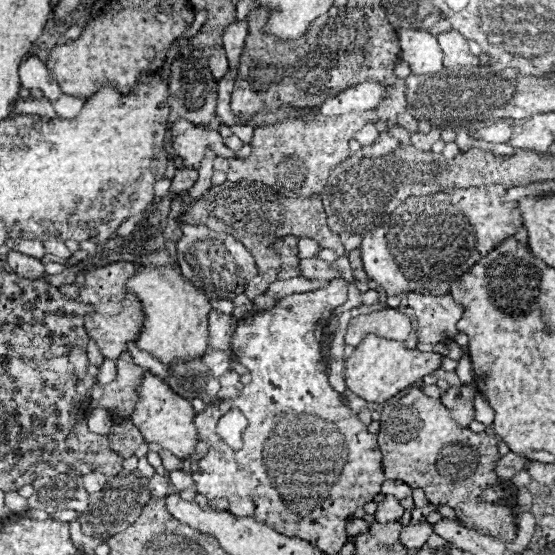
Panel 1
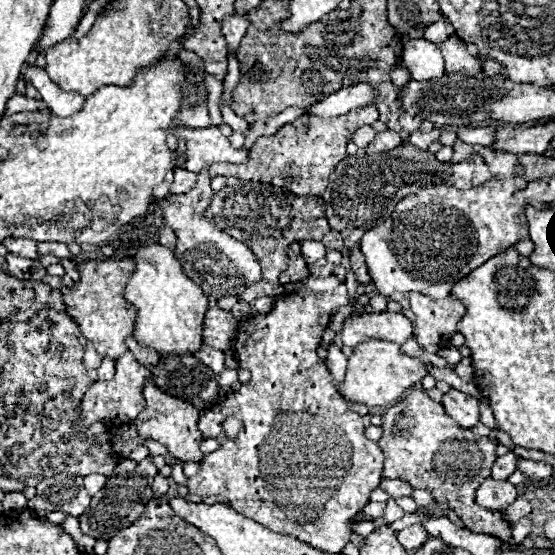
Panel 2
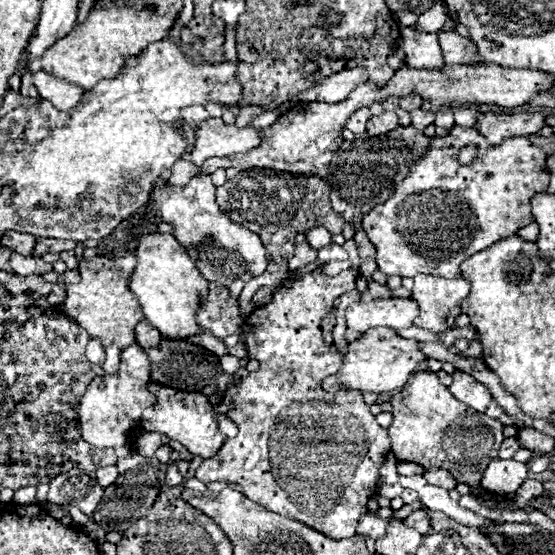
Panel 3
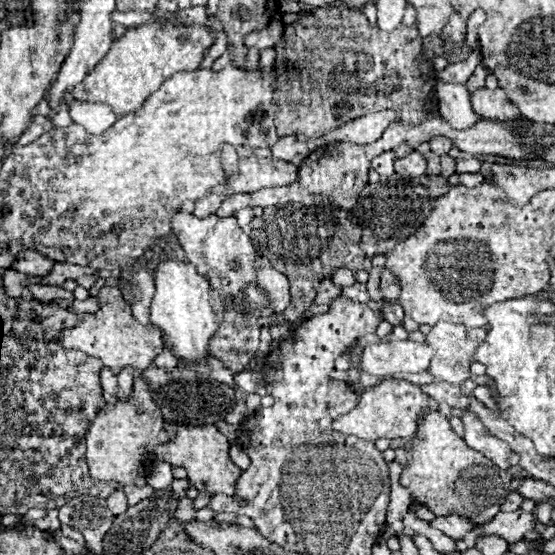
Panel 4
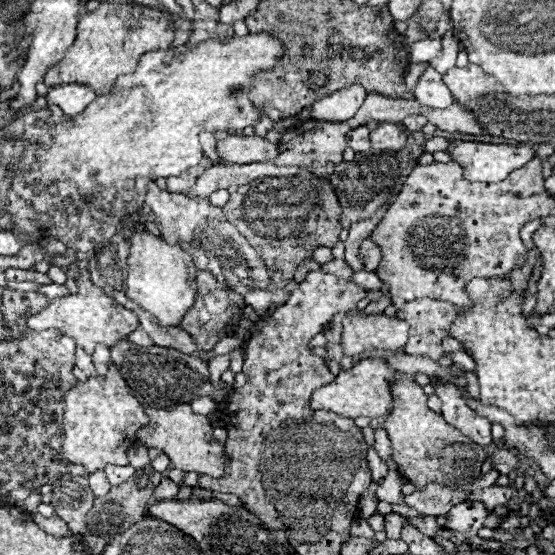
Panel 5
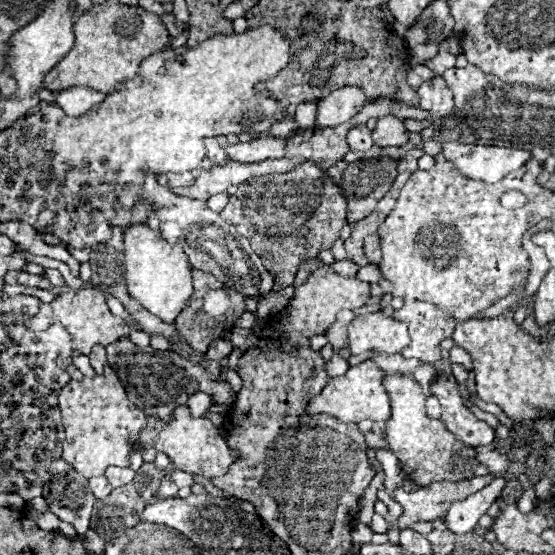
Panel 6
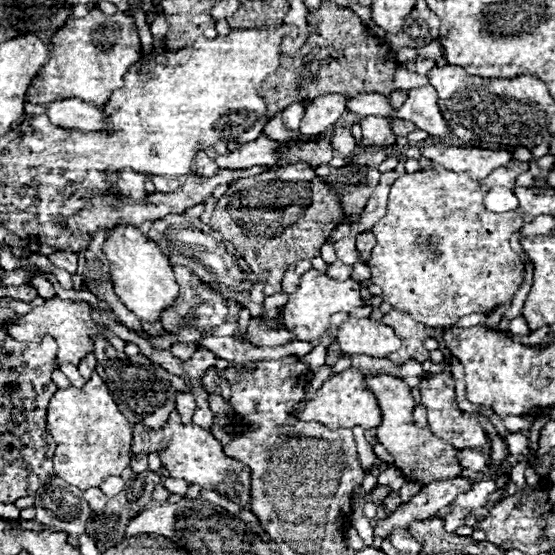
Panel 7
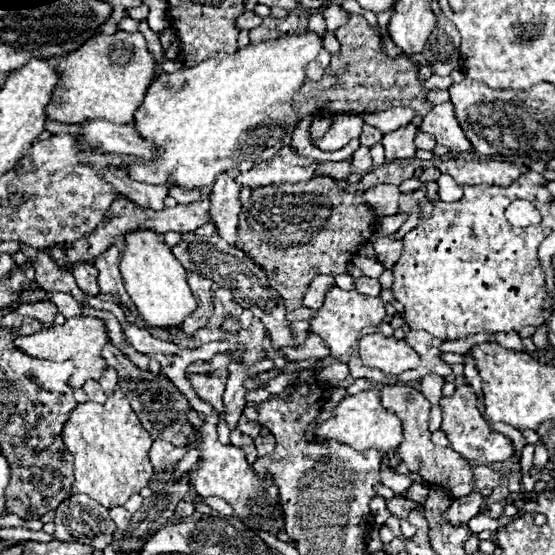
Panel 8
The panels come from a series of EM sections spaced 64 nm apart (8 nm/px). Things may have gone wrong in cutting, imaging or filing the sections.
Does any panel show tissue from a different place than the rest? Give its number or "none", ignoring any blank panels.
none

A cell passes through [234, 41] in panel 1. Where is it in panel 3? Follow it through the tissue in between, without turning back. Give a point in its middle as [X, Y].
[229, 10]

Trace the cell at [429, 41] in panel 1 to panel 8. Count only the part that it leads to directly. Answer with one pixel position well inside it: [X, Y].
[441, 122]

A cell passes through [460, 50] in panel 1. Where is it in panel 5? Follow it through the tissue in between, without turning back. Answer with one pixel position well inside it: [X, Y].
[540, 121]

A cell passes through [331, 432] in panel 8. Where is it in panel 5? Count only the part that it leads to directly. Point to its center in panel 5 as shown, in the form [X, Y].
[365, 391]

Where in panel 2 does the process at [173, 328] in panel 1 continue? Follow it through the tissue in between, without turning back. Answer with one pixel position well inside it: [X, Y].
[170, 308]

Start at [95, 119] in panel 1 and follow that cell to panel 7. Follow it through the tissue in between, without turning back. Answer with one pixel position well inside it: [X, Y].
[172, 104]

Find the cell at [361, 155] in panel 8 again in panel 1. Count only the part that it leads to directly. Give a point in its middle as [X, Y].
[369, 135]

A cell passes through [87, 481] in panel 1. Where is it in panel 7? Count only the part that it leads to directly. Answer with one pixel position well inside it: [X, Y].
[97, 501]

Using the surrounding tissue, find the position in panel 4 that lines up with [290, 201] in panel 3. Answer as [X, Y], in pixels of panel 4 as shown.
[314, 239]

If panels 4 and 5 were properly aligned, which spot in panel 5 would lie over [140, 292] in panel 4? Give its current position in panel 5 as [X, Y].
[116, 271]

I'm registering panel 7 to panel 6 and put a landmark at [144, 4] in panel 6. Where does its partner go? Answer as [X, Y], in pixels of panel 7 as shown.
[126, 11]

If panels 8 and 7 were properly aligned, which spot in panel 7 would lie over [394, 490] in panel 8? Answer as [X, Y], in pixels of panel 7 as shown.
[371, 476]

